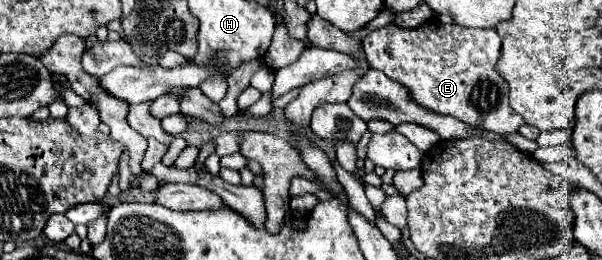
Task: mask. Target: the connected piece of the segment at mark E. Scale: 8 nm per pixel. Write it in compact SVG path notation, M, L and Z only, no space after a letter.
M430 19L416 29L396 29L392 25L376 29L362 41L362 47L372 69L386 73L388 79L406 87L412 101L432 113L450 115L472 127L482 127L498 135L518 133L520 125L524 125L524 119L518 113L514 113L514 109L510 107L508 83L494 71L494 65L498 61L498 47L500 47L498 33L494 29L444 25L436 19Z

